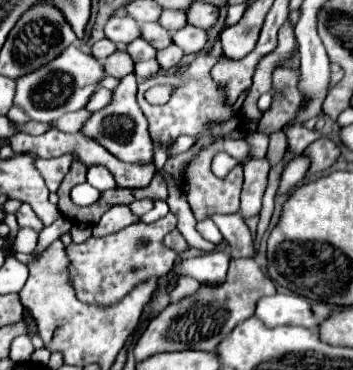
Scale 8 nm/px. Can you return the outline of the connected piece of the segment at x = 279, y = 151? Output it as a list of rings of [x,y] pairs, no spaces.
[[[282,130],[270,134],[270,148],[268,148],[266,158],[270,160],[272,166],[278,164],[278,160],[282,160],[282,156],[286,152],[286,144],[288,144],[288,140],[286,140],[286,134]]]

